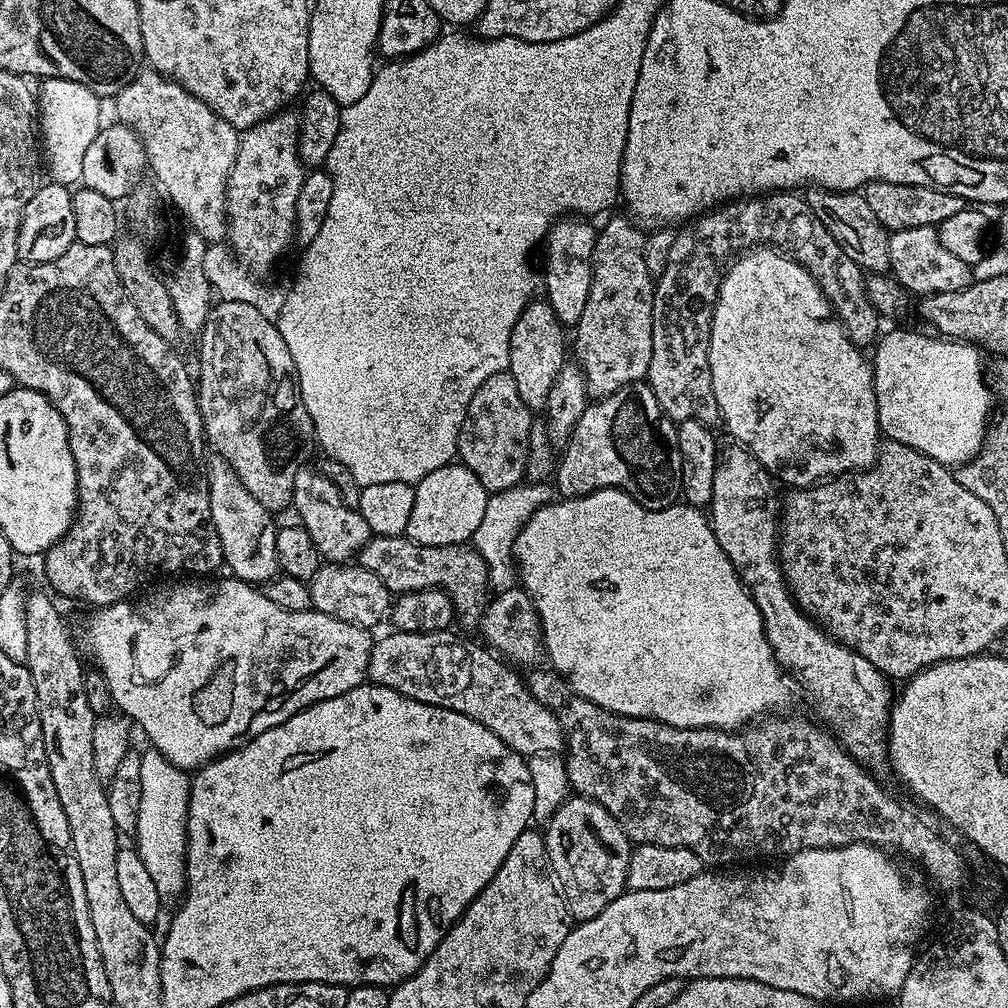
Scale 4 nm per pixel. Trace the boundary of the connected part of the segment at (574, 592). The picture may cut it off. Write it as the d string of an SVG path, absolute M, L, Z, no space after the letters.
M600 488L597 492L586 493L585 496L564 498L559 502L545 504L544 507L539 508L530 518L530 522L526 522L526 526L522 526L522 530L516 539L514 563L518 569L519 583L522 585L524 591L528 593L528 597L531 598L532 604L536 607L536 613L540 616L542 648L546 656L548 652L548 660L552 663L549 664L551 671L555 672L558 676L562 676L564 683L567 684L576 695L590 701L591 704L596 704L599 708L604 708L608 712L619 712L622 716L633 716L639 720L657 720L660 724L669 724L675 728L722 728L725 730L739 730L745 726L751 725L753 722L759 721L765 714L775 713L772 711L779 706L780 696L784 696L788 692L789 681L786 679L784 669L781 668L780 664L774 658L772 647L764 633L762 614L758 614L758 606L754 606L752 596L747 588L744 587L743 582L738 578L738 574L734 570L730 558L726 558L722 546L718 546L718 538L714 538L709 517L705 515L701 509L694 508L690 504L677 502L670 505L666 510L646 510L641 504L634 502L634 498L630 498L630 494L626 494L617 488Z

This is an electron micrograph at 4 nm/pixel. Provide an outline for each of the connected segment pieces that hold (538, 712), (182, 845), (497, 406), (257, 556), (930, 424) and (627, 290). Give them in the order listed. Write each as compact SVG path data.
M395 630L389 631L389 636L384 636L375 641L370 650L370 662L368 663L368 674L367 679L374 684L381 684L386 686L390 690L398 690L398 694L406 694L406 698L414 698L414 702L422 702L423 704L429 704L430 706L442 706L446 710L454 710L458 714L466 714L466 718L474 718L474 722L482 722L482 726L486 726L486 730L490 730L494 734L498 734L498 738L502 738L502 742L506 742L506 746L510 746L514 751L520 753L521 756L527 758L529 756L541 756L543 752L551 752L553 754L560 754L565 751L564 747L564 728L560 725L560 720L556 717L552 711L550 711L546 706L542 706L542 702L538 702L538 698L534 698L534 694L529 690L527 683L522 679L522 676L519 676L519 671L513 670L501 657L493 654L487 647L481 646L479 643L476 644L463 644L458 637L455 636L455 631L449 630L447 632L427 632L426 634L414 634L413 632L398 632Z
M155 750L145 751L140 757L142 794L136 808L138 820L134 833L135 847L154 878L154 887L161 901L175 901L184 891L184 862L188 855L188 790L190 776L187 771L174 766Z
M507 372L490 374L478 390L474 390L474 398L470 398L470 406L466 410L466 418L462 422L462 430L458 434L458 446L456 454L459 463L464 464L482 482L482 486L489 494L501 492L512 488L515 484L525 479L527 470L528 443L530 442L530 428L534 419L534 413L522 402L518 394L518 385L514 378Z
M209 455L206 460L208 489L210 490L210 514L214 530L220 539L224 564L237 580L247 580L253 586L263 585L277 575L280 563L276 549L276 533L273 513L254 498L246 486L234 474L232 467L221 456Z
M887 332L879 337L874 348L876 357L873 355L870 360L881 433L888 440L910 446L940 464L959 466L975 459L990 424L988 411L994 401L981 349L962 340L923 336L920 332Z
M621 214L599 229L594 254L592 255L592 277L590 298L586 298L586 310L574 325L576 332L576 356L589 393L603 398L622 390L627 384L639 384L648 375L650 350L652 349L652 293L654 277L646 268L643 257L645 233L627 215Z

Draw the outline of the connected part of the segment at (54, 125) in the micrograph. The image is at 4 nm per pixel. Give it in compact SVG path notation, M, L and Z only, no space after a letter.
M48 78L38 88L39 135L42 137L42 152L46 157L46 172L57 184L76 186L81 183L82 160L90 142L100 132L101 97L95 96L86 86L73 80Z

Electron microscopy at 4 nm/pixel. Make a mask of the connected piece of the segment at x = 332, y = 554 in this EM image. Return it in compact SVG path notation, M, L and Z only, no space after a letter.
M301 466L298 474L294 474L294 494L291 507L296 508L299 523L314 538L314 546L318 546L321 557L329 564L347 565L355 561L366 542L374 533L366 526L366 518L362 518L359 510L346 506L342 502L342 494L338 494L338 486L330 482L318 470L312 472L308 466Z

